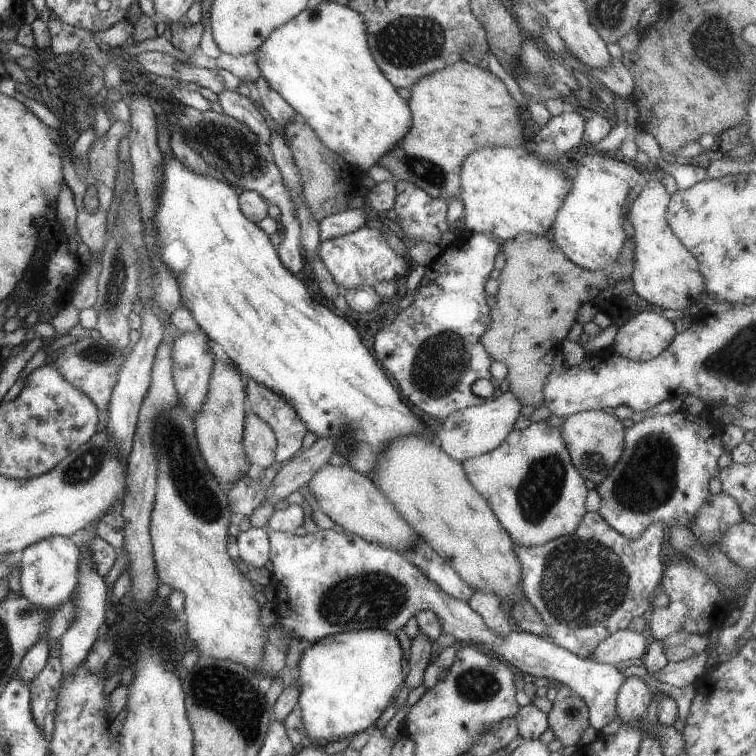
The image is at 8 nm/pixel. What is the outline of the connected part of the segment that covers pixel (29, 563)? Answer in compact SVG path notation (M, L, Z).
M53 535L27 545L21 551L21 560L16 569L20 592L25 600L33 602L37 610L53 614L70 598L77 584L77 566L79 566L79 548L69 537Z

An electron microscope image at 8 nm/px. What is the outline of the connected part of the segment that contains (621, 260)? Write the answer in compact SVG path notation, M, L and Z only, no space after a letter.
M522 232L513 236L511 240L501 243L501 250L505 256L505 265L497 276L497 304L489 309L489 326L479 338L481 346L489 354L492 361L505 364L507 368L507 384L517 402L522 406L539 408L543 406L543 384L545 376L551 372L553 356L557 354L562 340L575 321L575 312L581 304L591 303L594 298L608 286L617 282L623 282L631 278L631 266L633 266L632 239L627 237L621 244L621 250L613 264L601 268L601 270L587 270L573 264L555 243L548 240L545 235L535 236Z

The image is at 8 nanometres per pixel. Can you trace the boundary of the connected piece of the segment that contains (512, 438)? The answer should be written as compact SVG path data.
M545 420L532 422L521 430L512 428L499 446L475 458L463 460L461 464L467 480L487 502L513 545L539 546L549 540L573 534L586 512L584 500L588 490L585 480L571 464L569 452L559 436L559 428L549 426Z

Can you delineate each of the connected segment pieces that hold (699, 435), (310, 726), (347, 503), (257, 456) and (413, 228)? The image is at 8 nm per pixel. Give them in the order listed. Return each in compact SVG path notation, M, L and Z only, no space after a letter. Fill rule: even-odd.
M680 408L676 412L666 415L645 416L643 420L633 423L623 430L623 454L609 470L609 474L595 485L597 494L601 498L599 516L613 530L633 540L637 538L647 526L653 522L661 522L667 527L685 526L701 508L701 504L709 496L708 482L717 477L720 471L717 459L724 451L719 438L724 425L716 414L706 408L705 411L691 415Z
M365 629L333 634L307 645L293 672L299 688L297 704L301 710L304 742L328 743L357 734L371 727L385 707L390 704L397 686L403 685L406 664L396 636L387 630Z
M325 464L308 480L307 488L315 497L319 511L328 516L334 524L339 524L343 530L356 534L367 542L385 546L395 552L405 552L411 550L417 542L423 543L413 532L413 528L399 518L387 496L370 482L369 477L355 472L349 464Z
M246 409L242 430L243 454L253 472L261 471L274 461L276 438L271 428Z
M405 180L393 183L395 204L392 209L397 213L395 222L403 237L415 242L438 244L441 234L450 229L445 217L447 203L427 196L426 192Z

